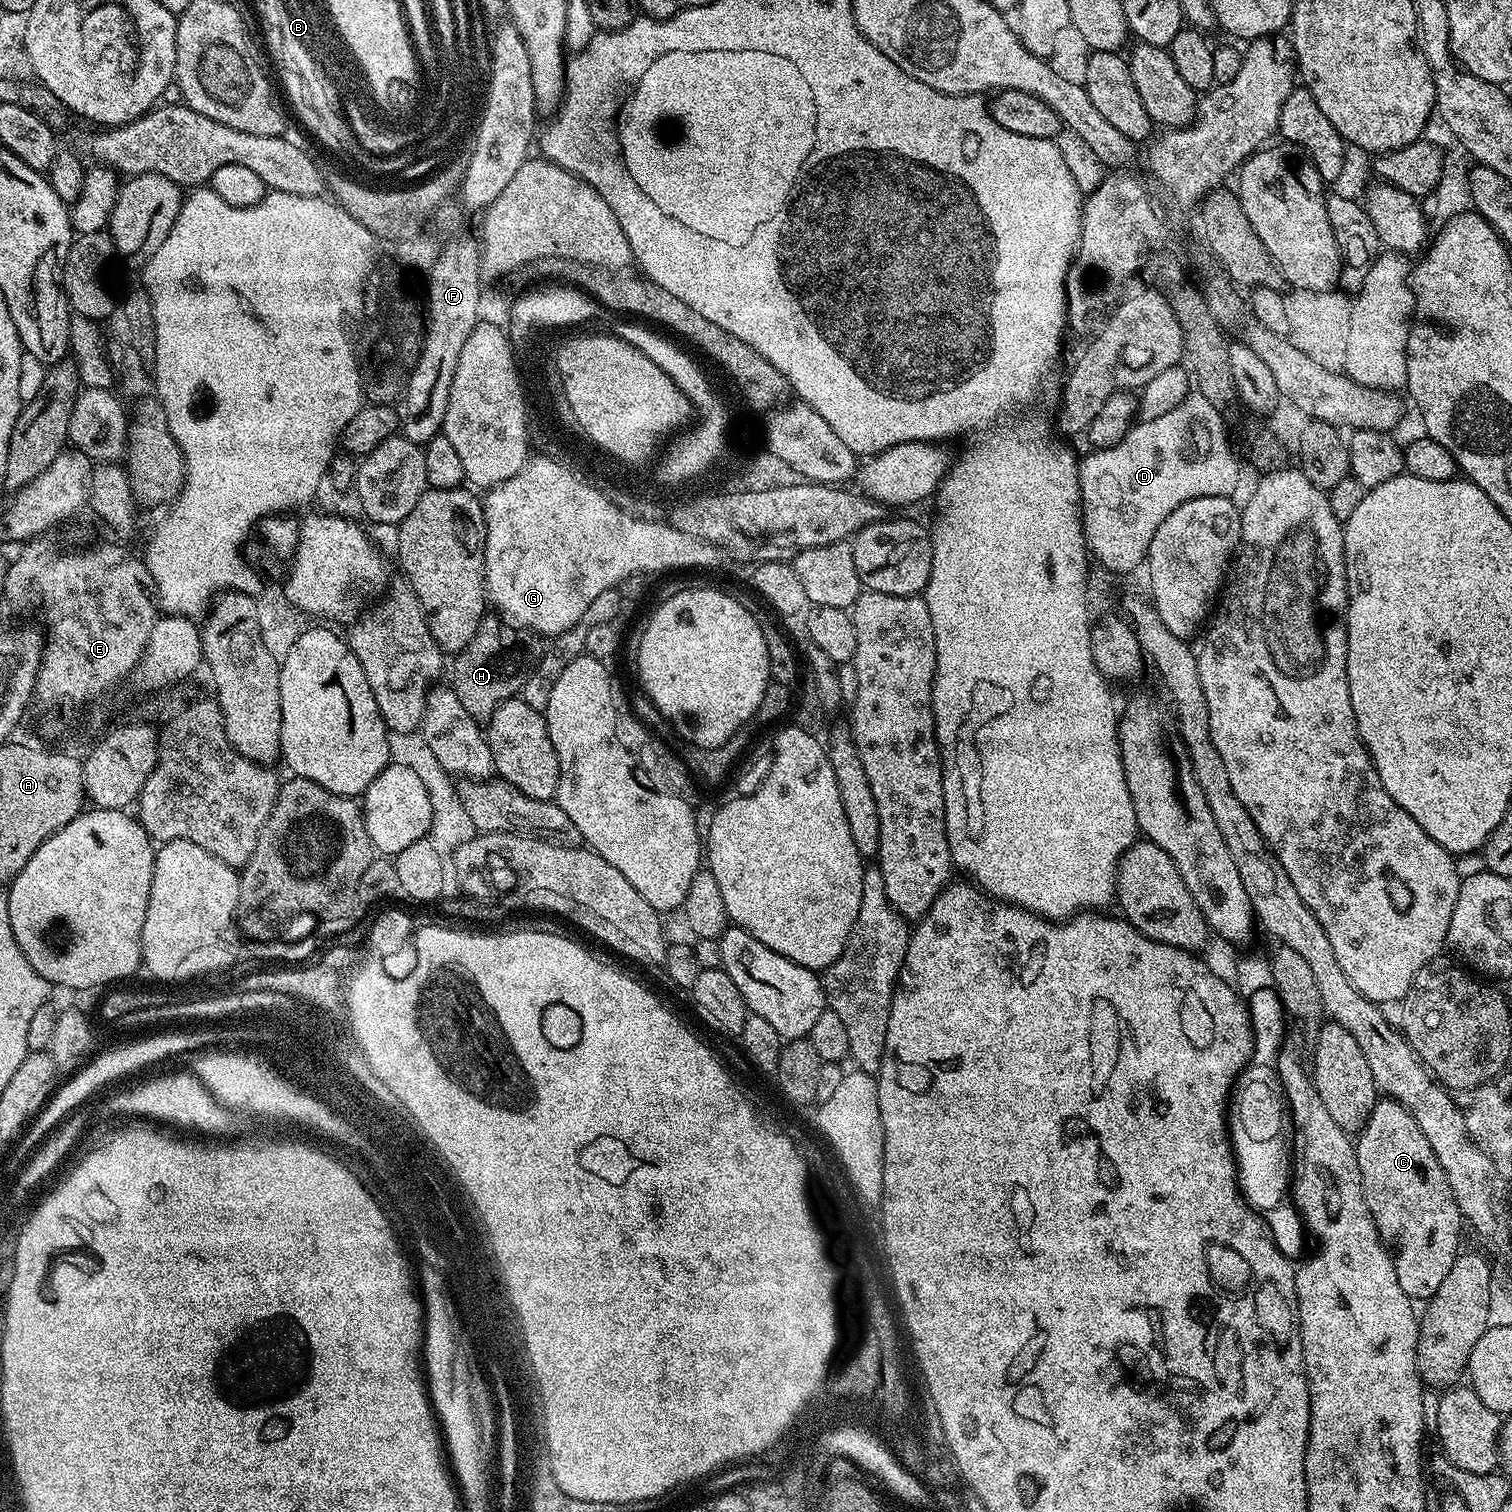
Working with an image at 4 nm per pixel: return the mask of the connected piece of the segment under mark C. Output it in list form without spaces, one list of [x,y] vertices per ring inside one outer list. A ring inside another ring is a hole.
[[[1391,1098],[1377,1099],[1370,1118],[1360,1129],[1354,1140],[1358,1168],[1364,1168],[1366,1195],[1368,1204],[1372,1204],[1374,1218],[1380,1220],[1382,1240],[1390,1249],[1394,1270],[1398,1274],[1398,1286],[1413,1301],[1427,1301],[1435,1294],[1450,1266],[1454,1265],[1456,1257],[1462,1248],[1458,1238],[1458,1212],[1454,1190],[1450,1190],[1450,1182],[1418,1122],[1408,1112],[1404,1105]]]

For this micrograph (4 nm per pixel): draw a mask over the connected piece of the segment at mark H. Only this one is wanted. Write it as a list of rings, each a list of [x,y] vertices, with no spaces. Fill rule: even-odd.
[[[485,615],[472,641],[462,651],[455,653],[453,660],[456,661],[450,664],[450,686],[458,694],[458,702],[462,702],[466,714],[470,714],[477,724],[487,725],[494,710],[519,693],[521,683],[544,657],[545,647],[545,641],[537,633],[513,626],[499,615]]]

